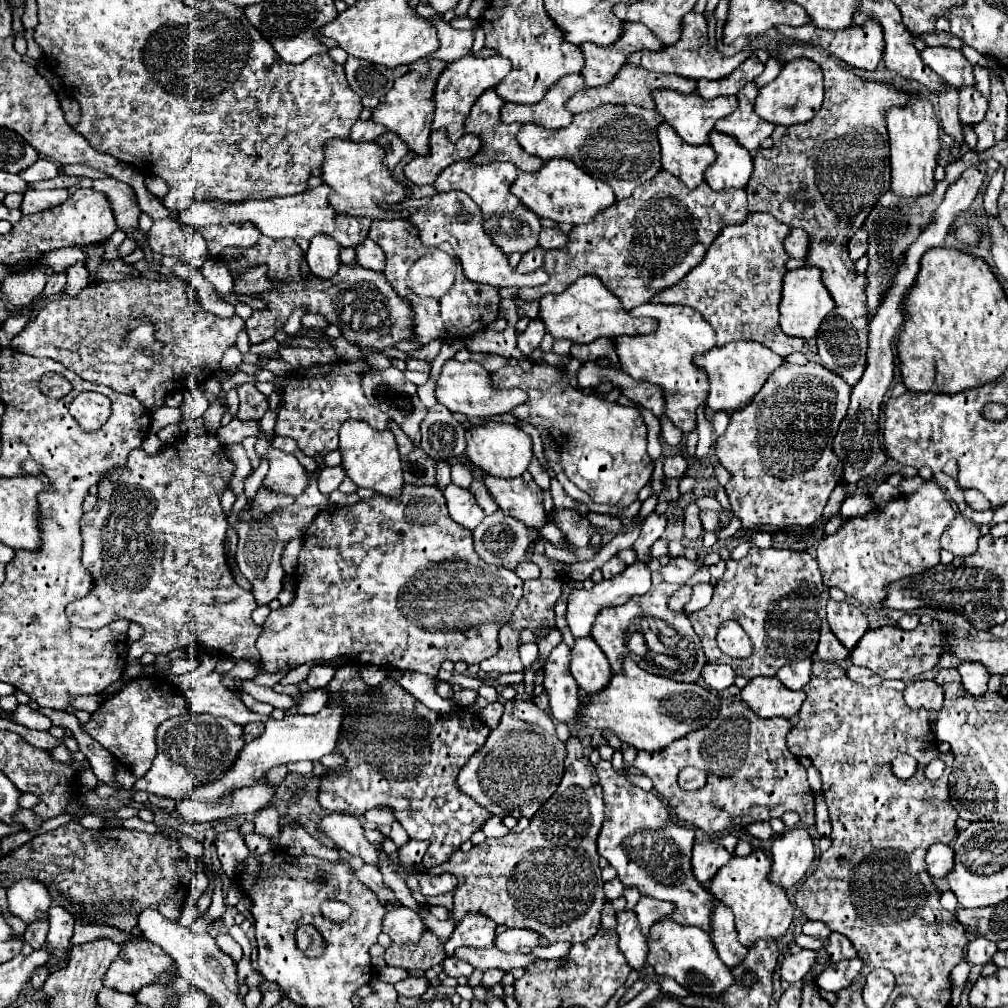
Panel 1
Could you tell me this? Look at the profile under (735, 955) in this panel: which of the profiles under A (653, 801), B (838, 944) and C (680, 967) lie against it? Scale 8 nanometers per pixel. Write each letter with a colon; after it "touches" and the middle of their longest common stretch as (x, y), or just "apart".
A: touches (711, 917)
B: apart
C: touches (717, 952)

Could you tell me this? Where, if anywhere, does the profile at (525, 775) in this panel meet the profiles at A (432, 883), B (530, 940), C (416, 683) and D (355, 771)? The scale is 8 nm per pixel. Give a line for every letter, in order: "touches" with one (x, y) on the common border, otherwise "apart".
A: apart
B: apart
C: apart
D: touches (460, 771)

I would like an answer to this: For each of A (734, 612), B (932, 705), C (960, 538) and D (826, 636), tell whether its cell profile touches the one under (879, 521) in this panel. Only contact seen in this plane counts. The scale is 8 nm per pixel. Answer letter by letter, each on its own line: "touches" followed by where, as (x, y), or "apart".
A: touches (820, 571)
B: apart
C: touches (944, 530)
D: apart

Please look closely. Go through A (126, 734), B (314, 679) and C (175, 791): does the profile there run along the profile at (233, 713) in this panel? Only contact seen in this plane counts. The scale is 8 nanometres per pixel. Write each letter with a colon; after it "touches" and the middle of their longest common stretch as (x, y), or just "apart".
A: touches (187, 701)
B: apart
C: touches (217, 716)

